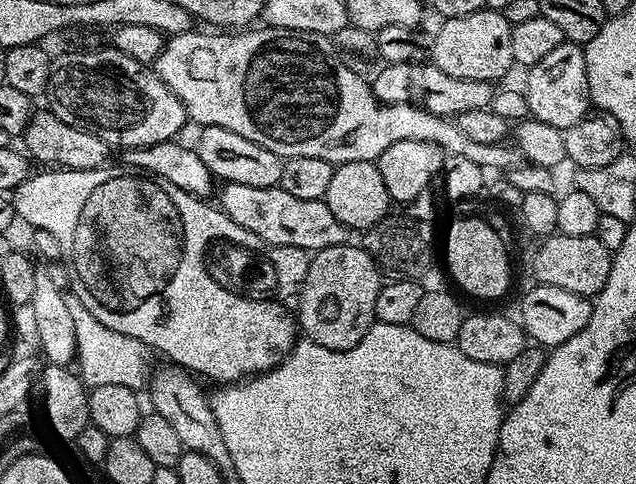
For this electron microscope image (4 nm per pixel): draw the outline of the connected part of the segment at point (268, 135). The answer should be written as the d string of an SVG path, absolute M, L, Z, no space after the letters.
M259 27L236 30L231 34L224 30L193 30L167 37L162 54L158 54L154 67L162 82L166 82L166 86L170 86L172 93L180 99L193 125L222 126L226 130L234 130L234 134L242 134L242 138L250 138L250 142L258 142L258 146L281 158L322 158L333 166L363 160L374 162L382 154L382 150L386 150L386 146L394 146L394 142L407 140L436 144L447 155L449 152L449 157L474 162L474 166L482 170L513 170L522 164L517 147L507 148L507 143L504 142L490 145L474 142L458 130L455 119L436 116L418 104L385 104L376 97L369 81L364 81L339 56L341 53L333 37L317 32Z

